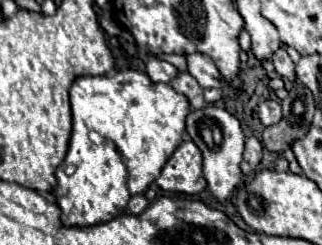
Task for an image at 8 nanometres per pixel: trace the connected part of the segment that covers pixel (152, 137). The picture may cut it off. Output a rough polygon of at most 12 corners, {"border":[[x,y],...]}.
{"border":[[123,68],[77,78],[61,224],[123,214],[189,102]]}

